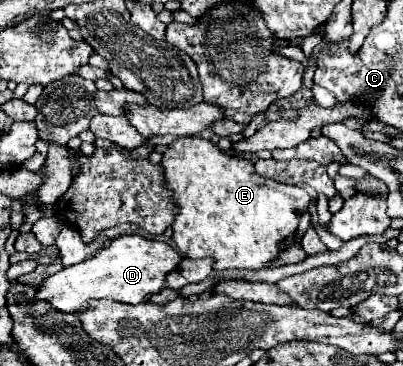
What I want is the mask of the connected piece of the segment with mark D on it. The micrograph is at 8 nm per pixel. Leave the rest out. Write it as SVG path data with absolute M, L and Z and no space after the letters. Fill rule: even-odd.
M126 234L114 238L96 256L48 276L38 288L36 296L40 300L48 300L60 312L72 314L84 310L90 298L110 298L126 304L140 304L148 294L156 294L166 286L166 276L176 270L180 262L182 256L166 242L146 240L138 234Z

